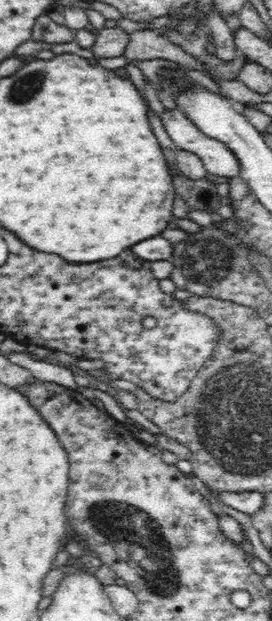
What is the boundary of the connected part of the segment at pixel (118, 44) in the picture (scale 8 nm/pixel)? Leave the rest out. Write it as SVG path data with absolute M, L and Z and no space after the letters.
M112 23L96 32L95 42L90 49L97 58L115 58L115 56L123 56L129 41L130 33L125 32L116 23Z

